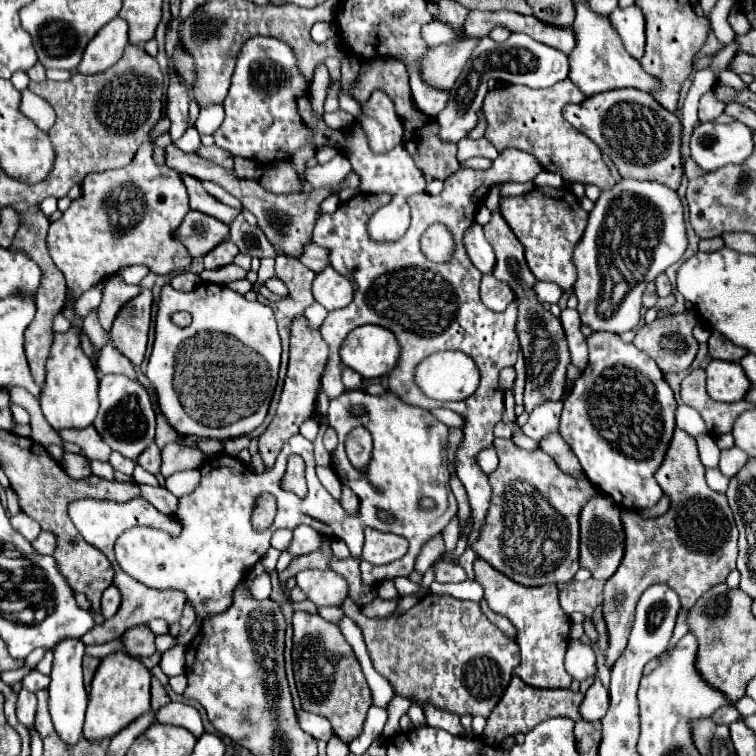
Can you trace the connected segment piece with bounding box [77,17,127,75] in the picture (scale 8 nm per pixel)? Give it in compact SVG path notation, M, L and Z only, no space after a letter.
M115 17L111 23L99 29L97 35L89 41L81 63L77 65L77 71L83 75L105 71L107 67L119 61L125 45L127 45L127 23Z

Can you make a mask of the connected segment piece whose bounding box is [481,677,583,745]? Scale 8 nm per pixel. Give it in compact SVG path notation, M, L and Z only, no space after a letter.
M513 677L509 687L505 689L501 701L491 711L481 739L489 745L499 745L503 741L503 737L517 735L517 733L529 733L539 723L553 719L553 717L569 717L573 721L579 721L581 701L583 701L581 691L575 693L571 689L533 689L533 687L525 685L519 677Z

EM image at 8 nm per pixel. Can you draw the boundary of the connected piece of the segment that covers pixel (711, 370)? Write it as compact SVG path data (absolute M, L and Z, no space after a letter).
M711 361L705 373L707 393L715 401L741 401L745 397L745 391L751 387L739 363Z

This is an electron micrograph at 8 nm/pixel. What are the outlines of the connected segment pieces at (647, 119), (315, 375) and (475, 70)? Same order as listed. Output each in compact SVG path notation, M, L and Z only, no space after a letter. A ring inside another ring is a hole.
M635 89L605 91L603 95L587 97L579 105L567 105L563 109L563 117L577 131L591 137L601 147L601 151L609 155L621 177L659 181L677 191L683 177L683 165L679 157L683 127L677 115L661 107L651 95ZM631 133L635 135L633 143Z
M299 317L295 321L295 325L291 325L289 371L287 371L287 379L285 379L285 385L283 385L283 393L281 393L281 401L279 401L277 413L275 413L271 425L267 427L267 431L257 439L259 441L259 455L261 455L261 459L263 459L267 469L273 467L281 447L291 439L291 435L299 433L301 423L315 415L319 381L321 381L323 373L325 373L327 361L329 361L329 347L327 347L327 343L319 335L319 331L311 331L307 327L307 321L303 317Z
M511 33L511 37L505 43L495 43L489 37L483 37L479 45L475 47L473 55L469 57L465 69L461 71L457 83L453 85L451 99L447 107L435 117L439 123L439 137L443 141L457 143L459 139L467 137L467 133L477 123L477 111L481 109L481 83L489 79L497 79L501 83L513 83L513 85L527 85L527 87L549 87L557 81L563 81L569 77L569 59L559 49L553 49L545 43L539 43L525 33Z

